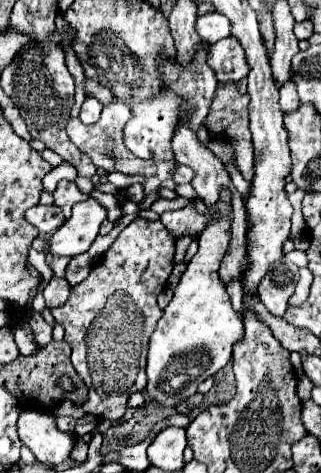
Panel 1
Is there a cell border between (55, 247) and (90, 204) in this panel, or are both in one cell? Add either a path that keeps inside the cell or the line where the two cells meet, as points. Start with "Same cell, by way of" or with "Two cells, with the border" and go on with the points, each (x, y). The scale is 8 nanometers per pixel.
Same cell, by way of (61, 246)

